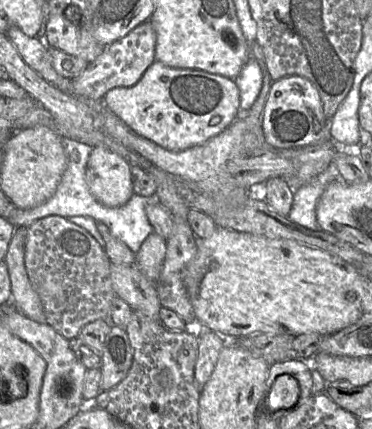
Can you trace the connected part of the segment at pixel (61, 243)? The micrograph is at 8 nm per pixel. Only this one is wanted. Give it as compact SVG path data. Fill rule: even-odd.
M58 215L39 219L27 227L25 268L33 289L40 297L46 324L67 340L76 339L82 328L95 320L109 321L111 303L116 297L110 279L111 261L103 247L84 228Z

